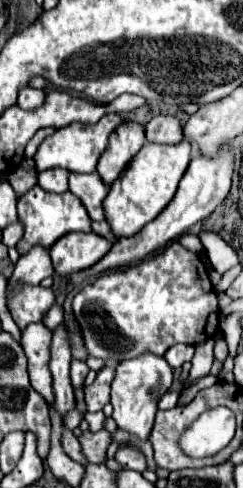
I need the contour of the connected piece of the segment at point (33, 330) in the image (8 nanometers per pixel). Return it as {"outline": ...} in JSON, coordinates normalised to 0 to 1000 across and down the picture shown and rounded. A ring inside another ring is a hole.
{"outline":[[[119,664],[103,680],[86,680],[86,709],[119,734],[119,775],[128,791],[210,824],[210,762],[202,762],[202,734],[210,734],[210,680],[185,664]]]}

